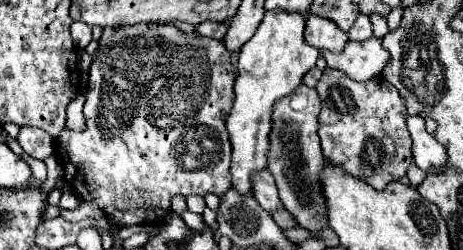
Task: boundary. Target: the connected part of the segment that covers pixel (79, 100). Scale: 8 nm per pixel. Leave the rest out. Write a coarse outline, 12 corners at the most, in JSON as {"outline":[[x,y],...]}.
{"outline":[[81,90],[67,108],[67,126],[83,130]]}

